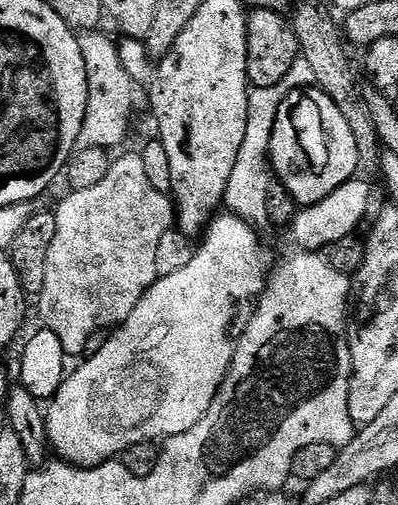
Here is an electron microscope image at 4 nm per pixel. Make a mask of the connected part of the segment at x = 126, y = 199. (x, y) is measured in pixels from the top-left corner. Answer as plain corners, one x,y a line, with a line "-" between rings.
142,153
123,154
111,163
105,180
84,190
72,190
68,198
54,211
57,232
49,244
49,254
45,260
45,284
37,295
40,323
61,340
67,356
83,354
85,342
93,332
102,329
110,331
127,319
137,308
141,296
158,278
157,244
161,236
172,229
177,218
177,210
172,199
157,192
149,178
145,176

